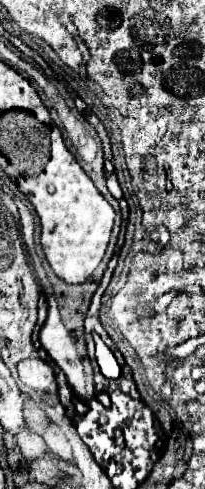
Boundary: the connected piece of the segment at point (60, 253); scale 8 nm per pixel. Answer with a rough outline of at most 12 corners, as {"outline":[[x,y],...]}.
{"outline":[[51,128],[47,168],[17,184],[67,284],[105,256],[115,210]]}

